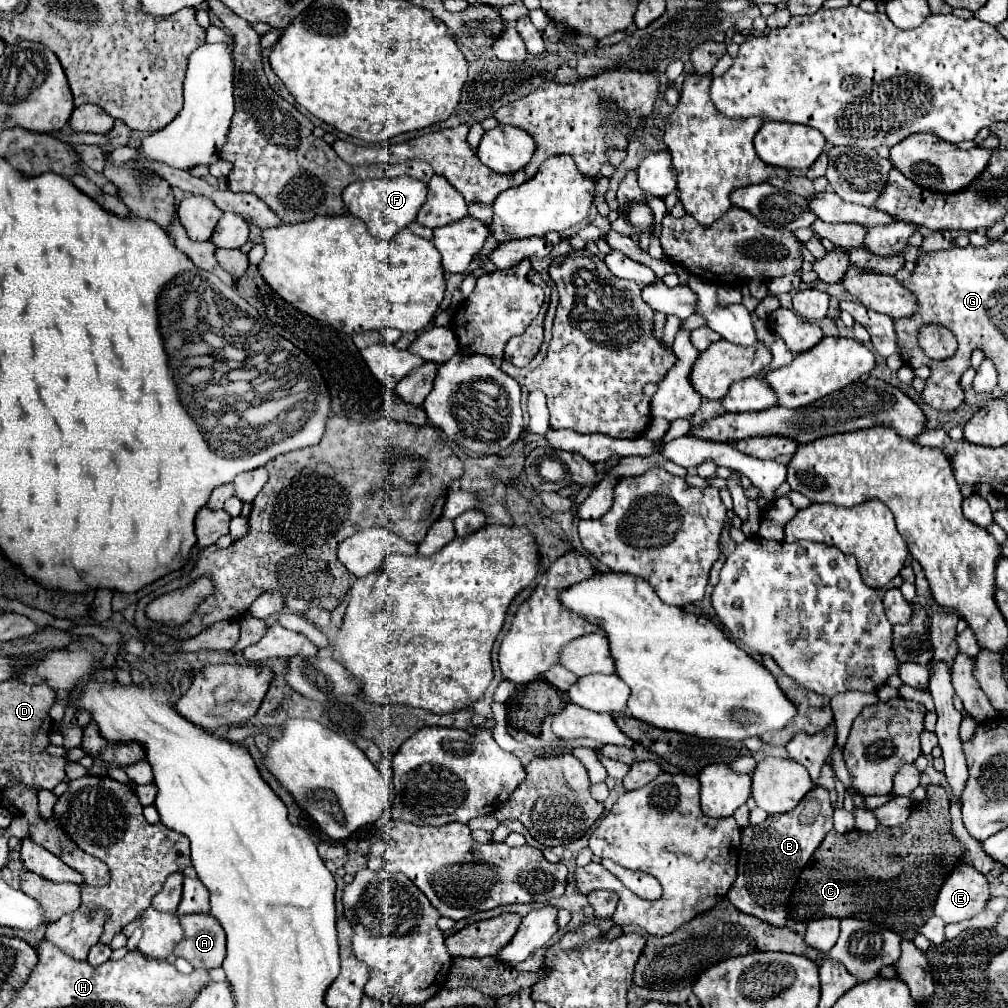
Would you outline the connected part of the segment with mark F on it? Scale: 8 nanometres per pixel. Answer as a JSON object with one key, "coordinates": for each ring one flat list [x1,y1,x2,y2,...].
{"coordinates":[[396,177,396,179,364,179,350,183,342,193,344,205,354,217,360,217,368,231,380,239,392,239,400,229,412,223,424,205,426,183,414,177]]}

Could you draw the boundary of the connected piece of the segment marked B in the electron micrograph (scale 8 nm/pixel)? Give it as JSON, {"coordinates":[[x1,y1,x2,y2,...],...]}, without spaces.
{"coordinates":[[814,785,792,811,782,815,768,815,764,823,756,827,744,827,738,855,738,877,728,891,732,905,738,911,758,917,766,923,786,925,786,901,790,897,792,885,796,883,790,879,800,875,814,849,832,829,832,811,834,809,828,791,820,785]]}

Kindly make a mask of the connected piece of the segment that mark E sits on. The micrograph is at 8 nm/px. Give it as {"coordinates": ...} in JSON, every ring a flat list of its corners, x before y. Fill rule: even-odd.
{"coordinates":[[958,863,946,875,934,903,934,915,958,923,982,913,988,901,988,881,968,863]]}

